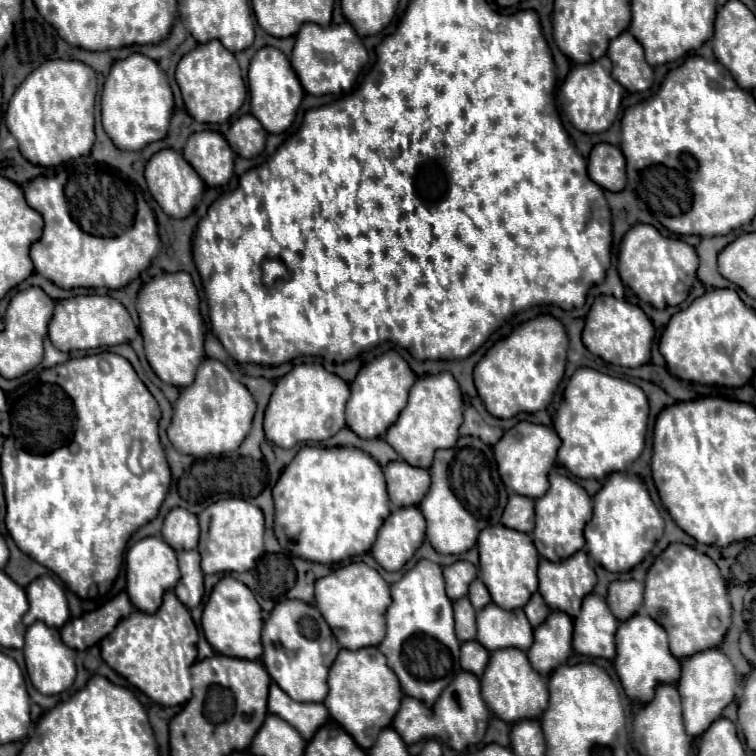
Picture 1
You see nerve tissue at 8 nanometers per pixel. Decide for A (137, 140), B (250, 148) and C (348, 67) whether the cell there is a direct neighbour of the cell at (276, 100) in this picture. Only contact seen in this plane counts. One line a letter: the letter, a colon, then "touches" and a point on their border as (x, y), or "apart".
A: apart
B: touches (259, 121)
C: touches (296, 74)

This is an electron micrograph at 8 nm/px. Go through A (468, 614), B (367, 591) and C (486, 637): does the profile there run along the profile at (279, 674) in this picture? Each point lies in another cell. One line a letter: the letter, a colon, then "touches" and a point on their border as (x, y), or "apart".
A: apart
B: touches (327, 624)
C: apart

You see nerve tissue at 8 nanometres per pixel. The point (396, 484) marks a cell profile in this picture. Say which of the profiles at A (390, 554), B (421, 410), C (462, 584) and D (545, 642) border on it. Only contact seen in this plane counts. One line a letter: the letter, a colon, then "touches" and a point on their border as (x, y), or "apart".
A: touches (405, 505)
B: touches (412, 465)
C: apart
D: apart

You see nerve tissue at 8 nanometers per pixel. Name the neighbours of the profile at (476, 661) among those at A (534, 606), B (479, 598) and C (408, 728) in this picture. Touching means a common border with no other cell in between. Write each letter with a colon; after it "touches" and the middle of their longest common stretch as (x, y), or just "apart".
A: apart
B: apart
C: touches (471, 673)

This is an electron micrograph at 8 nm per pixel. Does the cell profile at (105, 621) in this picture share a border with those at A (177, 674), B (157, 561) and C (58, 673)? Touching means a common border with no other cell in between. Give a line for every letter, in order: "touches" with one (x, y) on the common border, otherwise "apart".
A: touches (115, 626)
B: touches (130, 598)
C: touches (64, 641)

